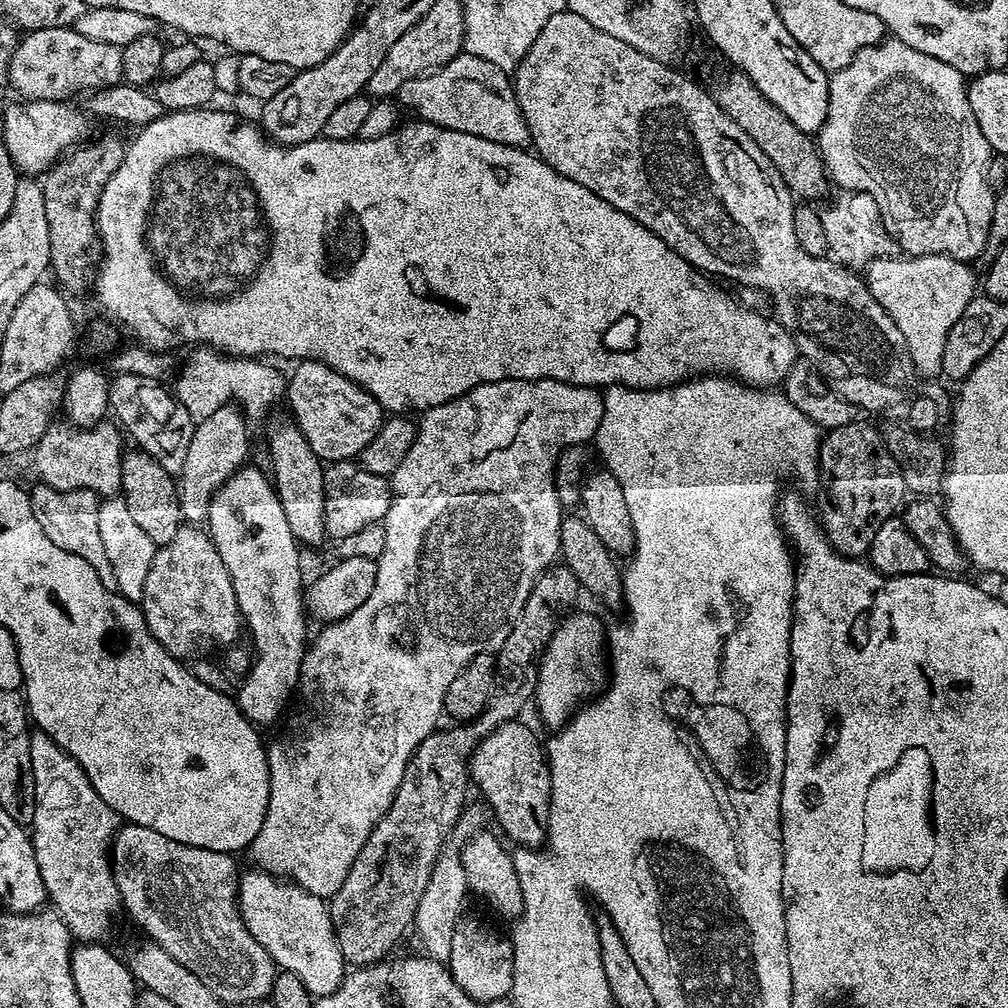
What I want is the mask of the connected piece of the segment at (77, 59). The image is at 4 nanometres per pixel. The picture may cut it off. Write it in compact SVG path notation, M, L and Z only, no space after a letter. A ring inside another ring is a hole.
M75 27L70 28L39 28L27 35L17 43L10 70L8 71L8 82L11 91L17 92L25 101L32 100L58 100L71 101L71 96L76 96L79 92L91 94L100 88L113 88L115 84L123 81L122 74L122 54L119 48L110 46L106 42L94 42L94 38L85 38L83 34L78 34Z

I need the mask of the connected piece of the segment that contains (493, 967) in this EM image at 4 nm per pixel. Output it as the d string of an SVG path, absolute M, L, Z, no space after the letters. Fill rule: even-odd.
M469 918L461 919L451 938L446 964L455 981L478 1001L505 999L513 986L513 952L511 943L484 925Z

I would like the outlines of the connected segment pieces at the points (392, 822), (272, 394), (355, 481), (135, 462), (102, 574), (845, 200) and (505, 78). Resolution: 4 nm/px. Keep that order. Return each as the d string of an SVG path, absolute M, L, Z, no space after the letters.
M548 567L547 570L543 572L543 574L541 574L534 582L534 586L530 590L530 598L526 600L526 606L522 608L522 614L518 616L518 622L516 622L512 627L510 638L506 638L506 642L502 642L499 652L495 653L496 681L492 687L492 697L490 698L490 702L484 707L482 714L476 717L475 720L457 723L455 726L452 726L456 728L448 728L445 730L445 732L443 732L443 730L431 732L428 737L418 746L418 750L412 755L410 762L406 766L406 774L398 786L398 794L394 798L394 802L390 806L390 810L388 810L384 817L374 826L374 830L370 834L370 838L366 840L366 846L364 846L358 854L358 858L354 862L354 866L350 870L350 874L346 878L346 882L344 882L335 895L330 898L330 903L328 904L328 912L332 915L332 925L336 930L338 944L342 950L345 961L347 961L349 965L371 966L381 963L381 961L387 957L384 955L386 955L387 952L390 951L391 948L403 938L404 931L406 931L407 928L409 931L409 929L413 927L416 919L416 911L418 910L418 902L422 902L422 894L426 891L426 882L430 882L430 874L434 870L436 859L439 858L441 852L445 851L452 832L457 827L457 824L460 823L461 813L466 807L466 801L468 800L466 799L468 796L468 788L470 792L470 761L473 750L475 750L476 747L478 747L480 743L482 743L482 741L495 730L495 728L501 728L506 722L517 719L517 717L521 715L519 712L522 711L527 704L529 707L529 705L533 703L536 695L536 682L538 679L538 665L540 663L540 657L544 648L548 645L548 639L554 634L554 630L556 629L556 625L558 623L558 617L561 615L560 607L562 607L563 604L574 603L576 600L576 595L581 595L581 592L582 589L580 587L578 578L576 578L575 574L573 574L567 567Z
M200 346L184 364L176 380L174 395L186 406L190 418L199 422L210 417L220 407L235 402L249 417L264 416L286 392L286 376L260 358L235 358L207 346Z
M355 459L338 460L331 465L330 479L324 489L324 527L329 537L338 542L358 534L371 524L383 521L392 505L392 485L385 477L370 474Z
M128 450L123 453L120 492L126 506L130 506L130 515L134 517L134 522L150 537L150 542L158 546L166 544L174 538L174 534L178 534L182 523L178 480L177 477L171 476L149 452L135 451Z
M43 482L37 485L37 488L31 489L30 492L32 509L34 518L38 518L42 530L46 530L46 538L50 538L54 546L62 546L62 550L70 550L70 554L78 554L78 558L86 558L86 562L94 566L98 578L102 578L102 586L115 589L114 566L110 566L110 557L102 547L102 534L98 531L100 500L96 493L85 488L63 492Z
M837 191L829 208L819 209L822 218L822 227L826 233L827 255L837 264L853 270L867 269L868 263L878 260L881 256L901 255L902 249L895 240L889 236L884 223L880 220L878 202L870 198L865 192Z
M461 51L459 56L446 62L446 66L434 68L424 76L410 78L408 82L402 82L398 100L401 105L404 103L410 111L416 112L412 114L415 114L419 119L429 120L430 123L443 128L474 134L486 138L490 142L498 142L515 148L527 149L532 142L532 135L528 129L526 118L520 112L516 101L516 90L509 73L494 66L494 62L486 62L486 58L478 58L466 51Z

